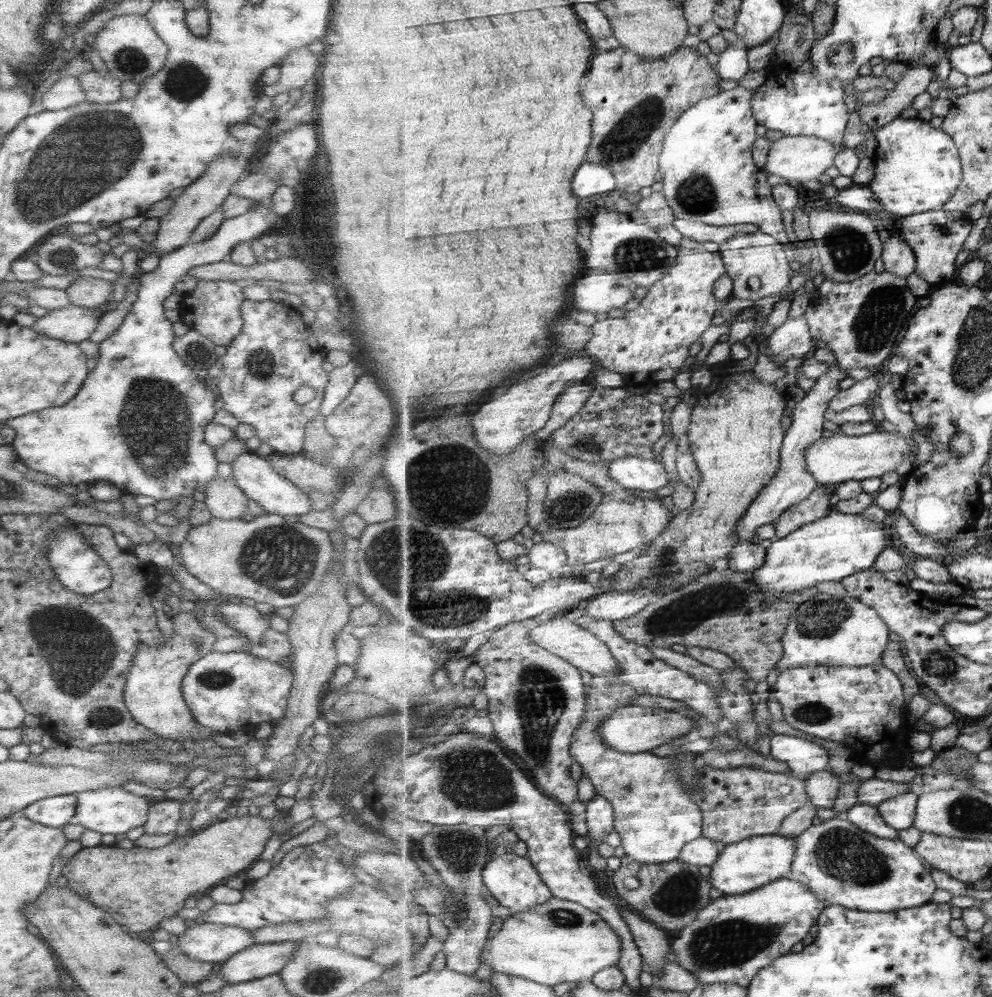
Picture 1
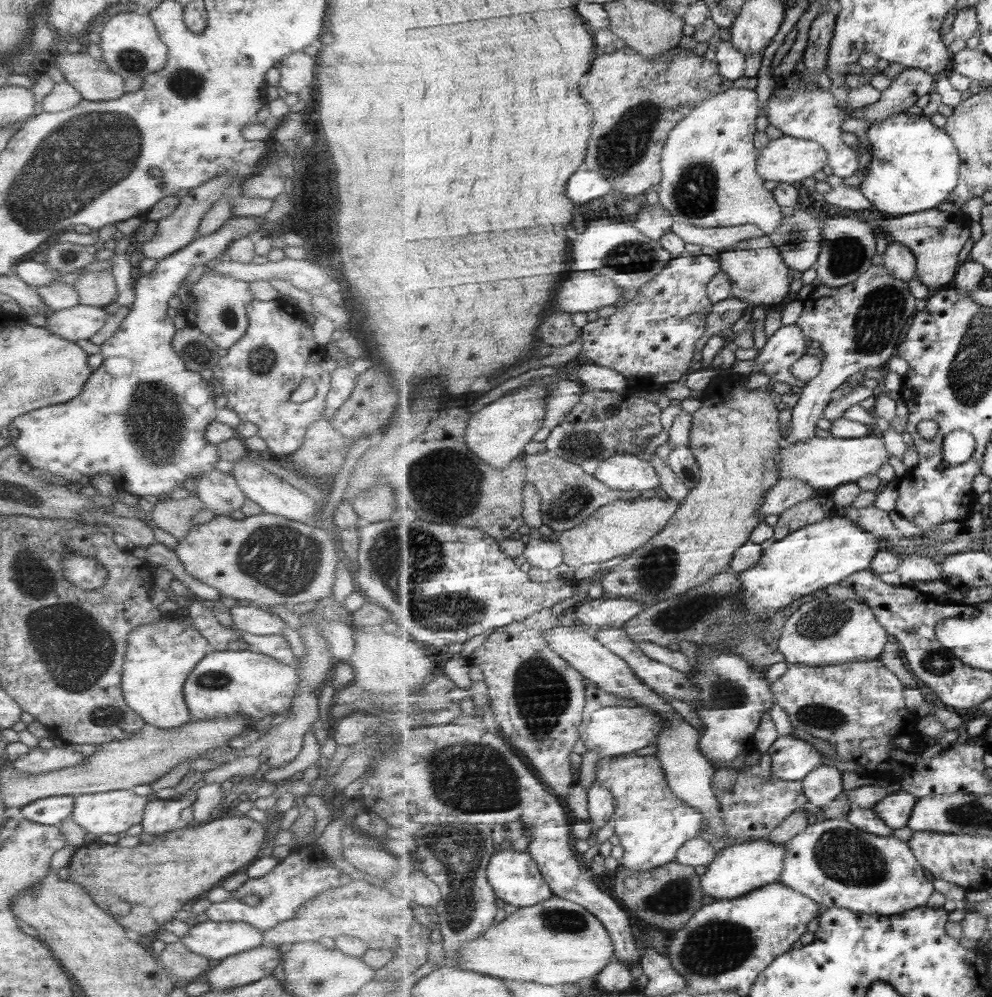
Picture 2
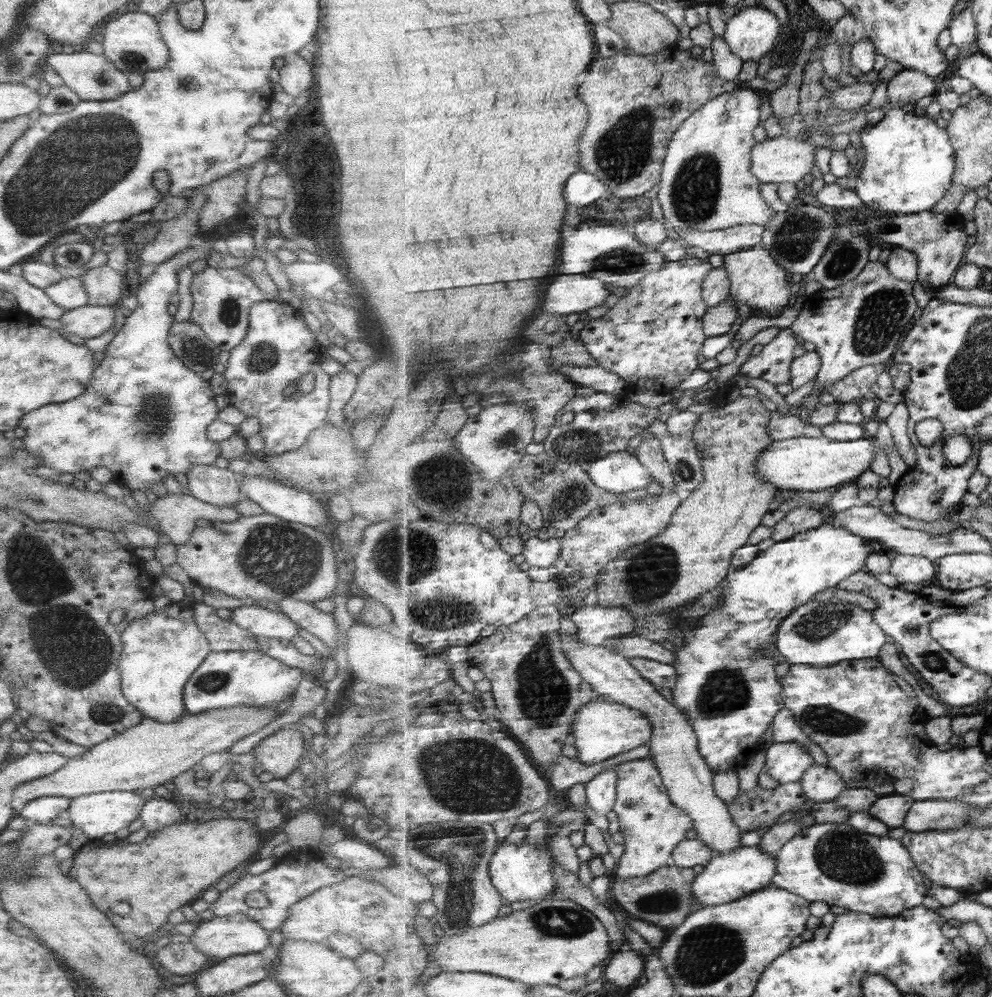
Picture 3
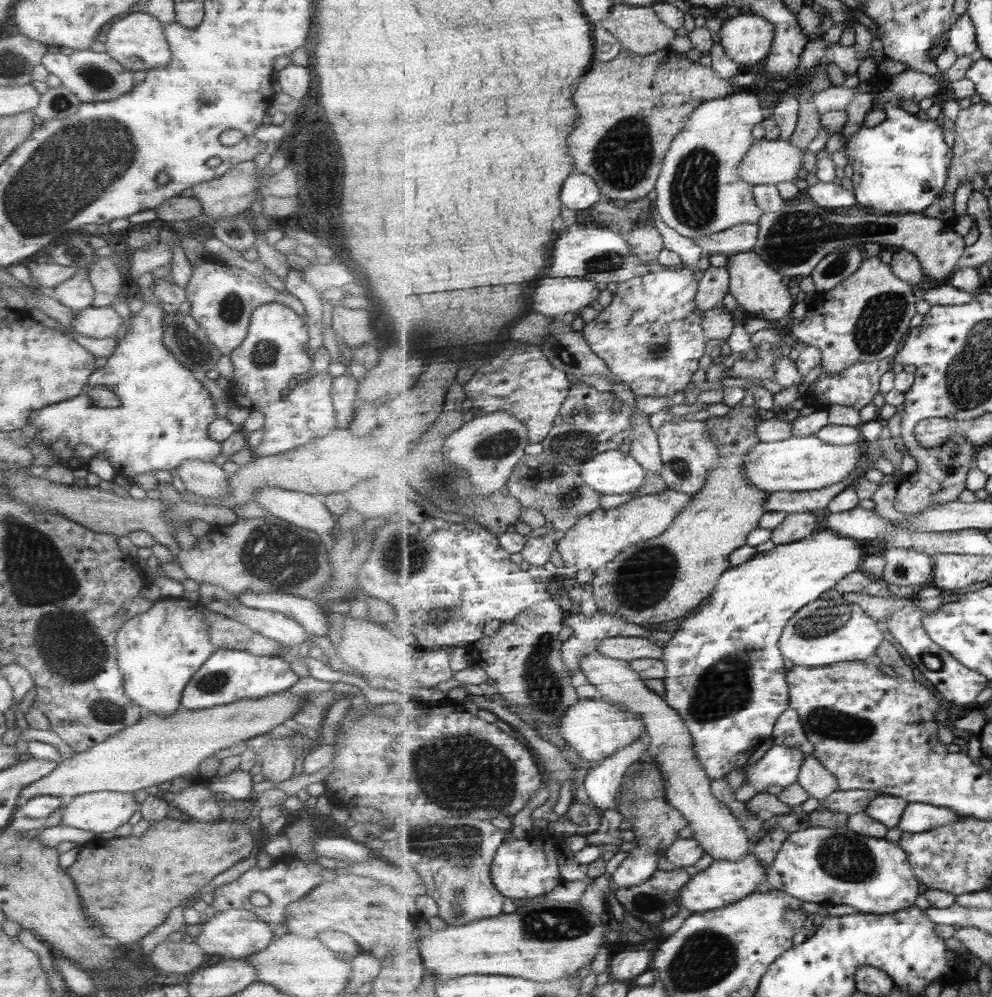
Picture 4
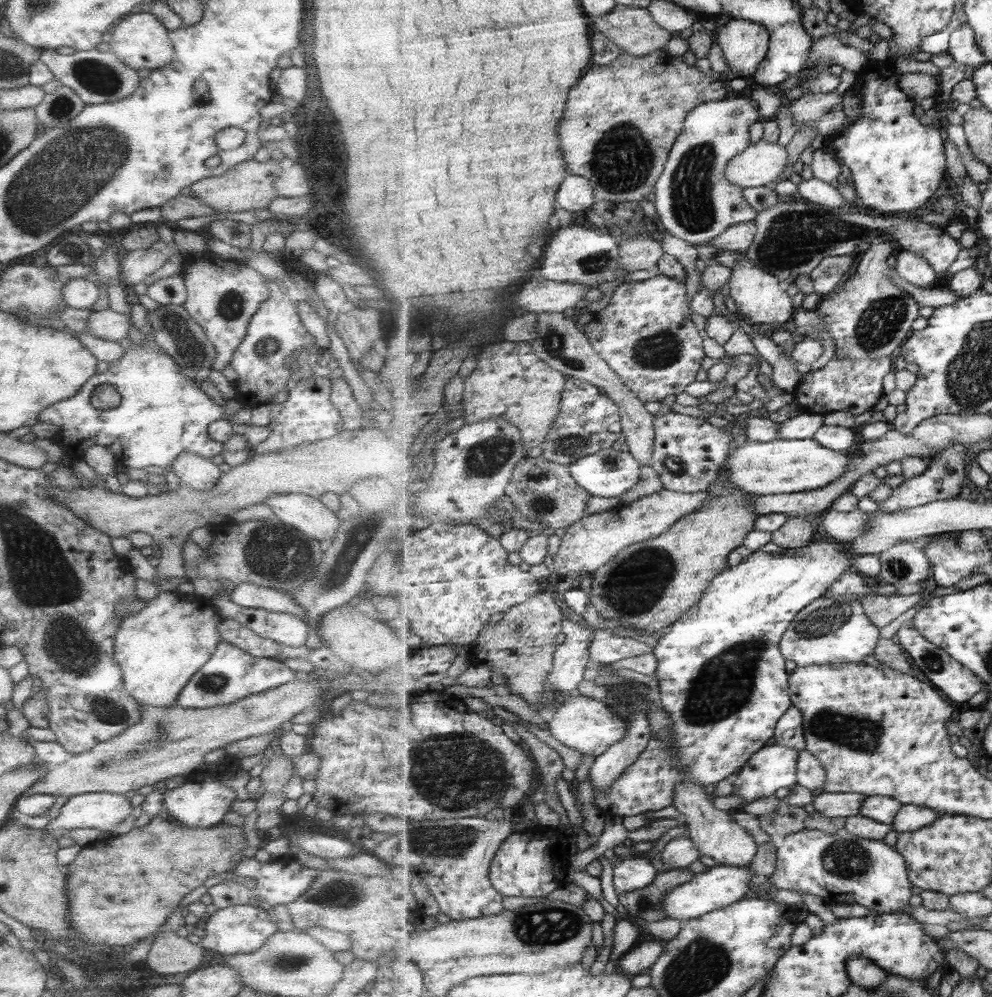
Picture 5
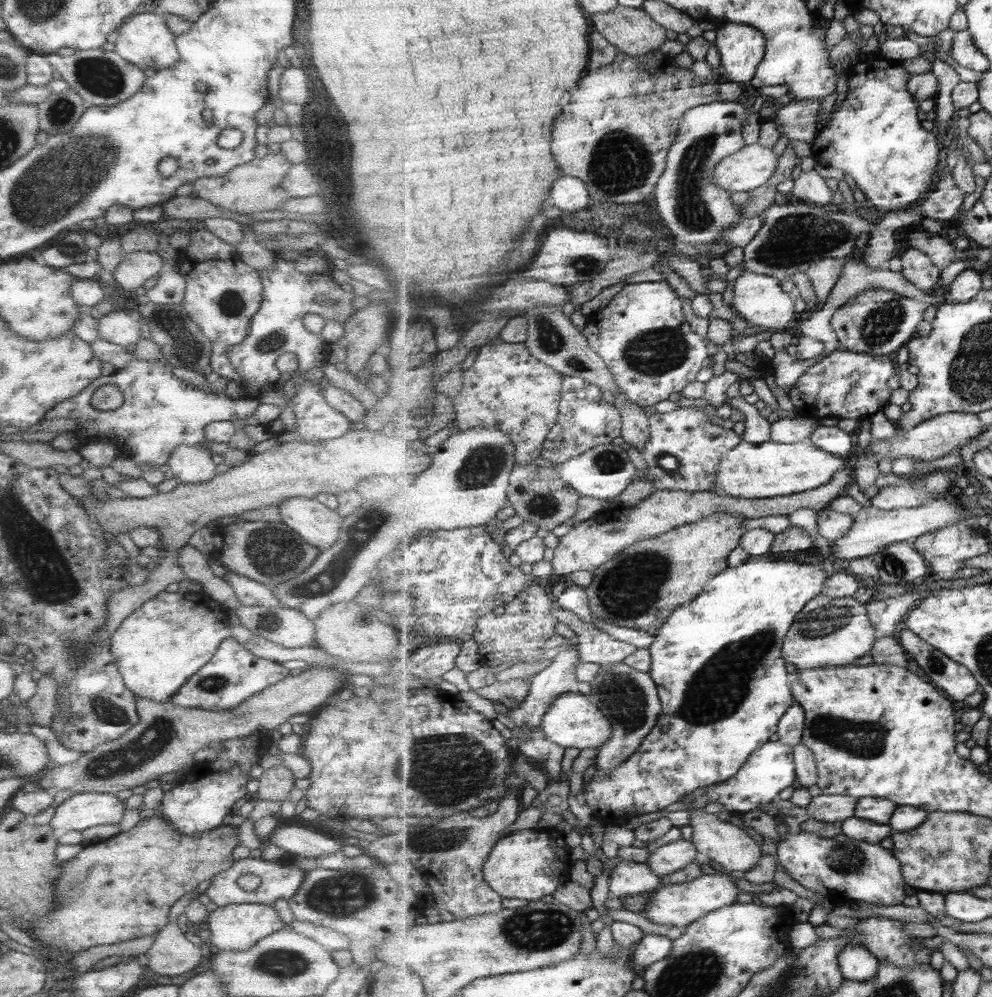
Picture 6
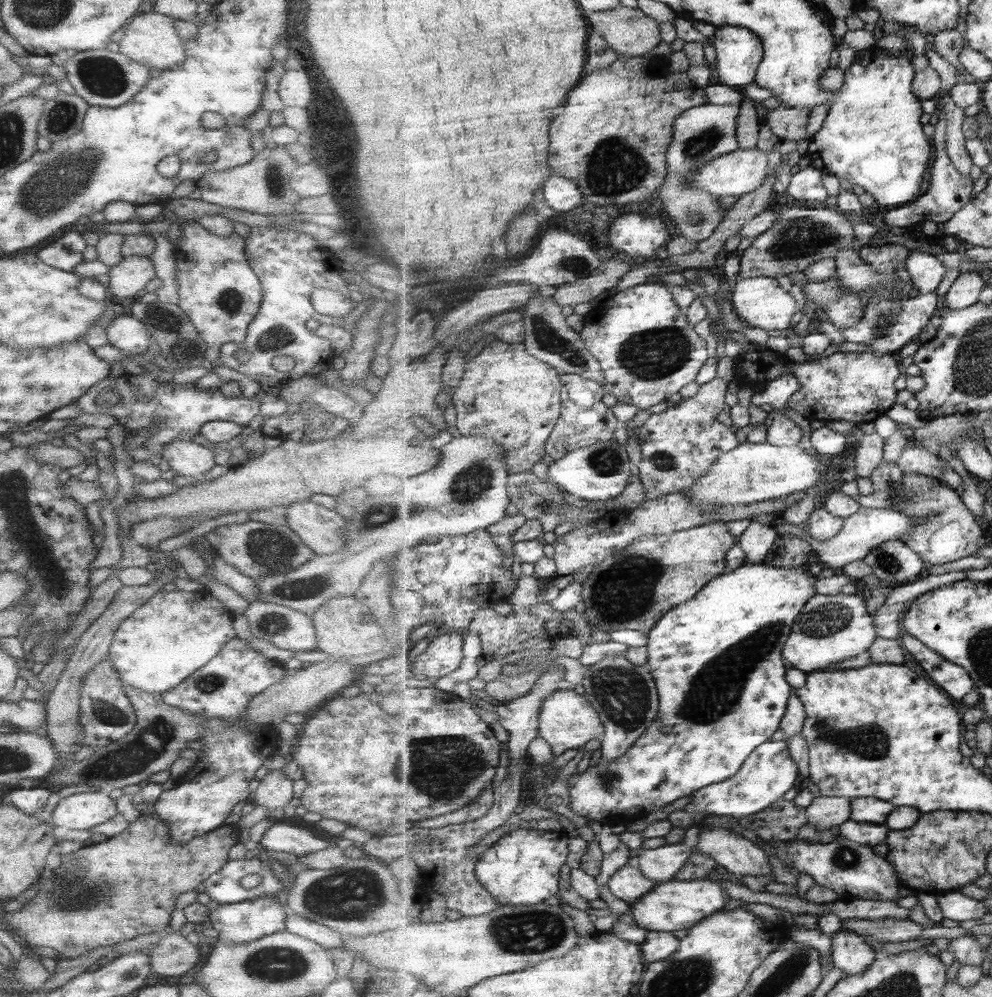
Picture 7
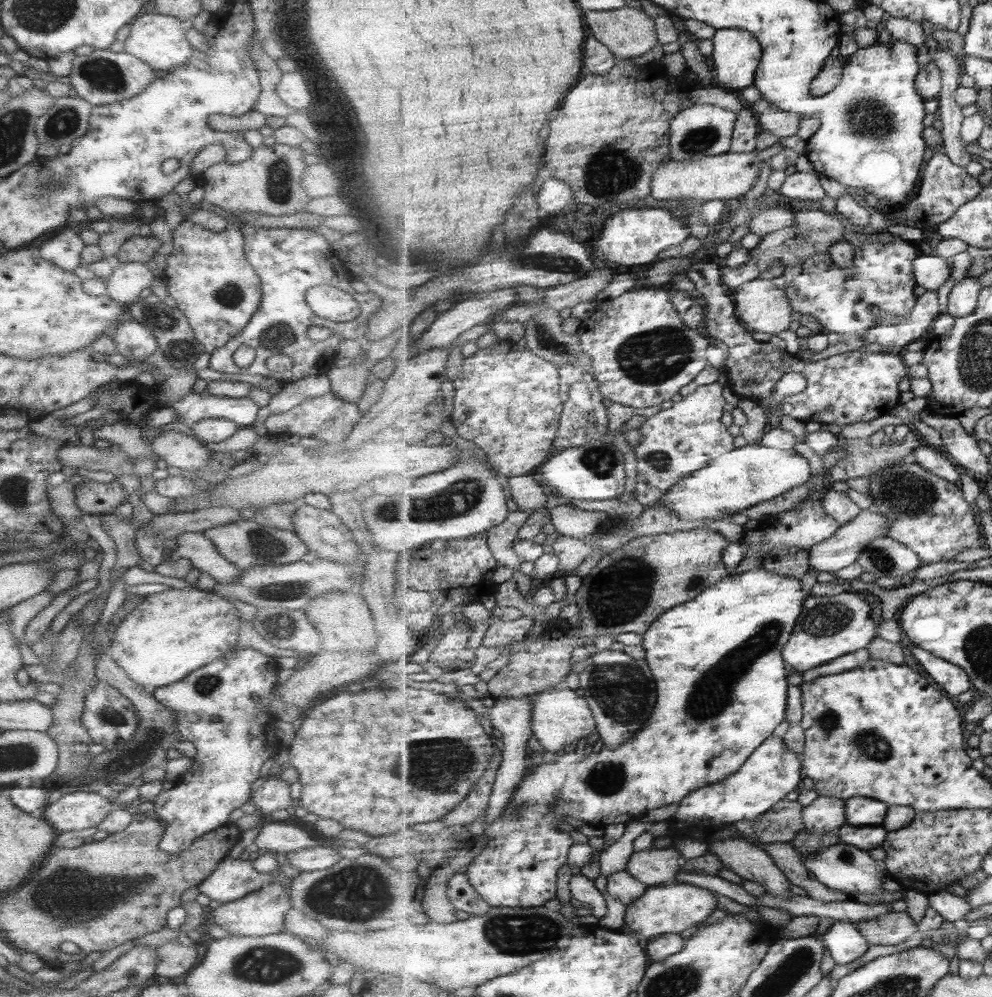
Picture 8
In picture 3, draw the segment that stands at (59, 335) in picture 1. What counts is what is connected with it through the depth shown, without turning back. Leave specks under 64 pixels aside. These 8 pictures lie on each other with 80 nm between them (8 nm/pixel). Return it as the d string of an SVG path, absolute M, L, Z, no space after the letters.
M79 306L75 310L67 310L59 318L63 335L73 334L85 340L97 338L114 324L112 306Z

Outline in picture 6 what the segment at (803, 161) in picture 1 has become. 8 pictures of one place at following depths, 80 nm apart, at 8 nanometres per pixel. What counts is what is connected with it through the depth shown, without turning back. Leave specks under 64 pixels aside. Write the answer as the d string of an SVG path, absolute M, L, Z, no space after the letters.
M757 142L724 158L714 170L714 181L732 193L750 192L763 186L776 173L779 163L774 147Z

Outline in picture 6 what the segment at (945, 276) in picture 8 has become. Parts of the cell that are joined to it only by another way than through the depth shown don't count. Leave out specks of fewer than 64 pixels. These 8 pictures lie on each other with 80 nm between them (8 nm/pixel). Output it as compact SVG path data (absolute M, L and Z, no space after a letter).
M909 248L900 256L902 274L921 291L932 293L942 278L942 270L932 258L917 248Z

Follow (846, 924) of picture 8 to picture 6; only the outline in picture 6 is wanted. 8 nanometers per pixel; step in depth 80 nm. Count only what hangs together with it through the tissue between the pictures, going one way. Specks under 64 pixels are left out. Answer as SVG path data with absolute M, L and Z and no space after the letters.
M850 942L840 953L840 967L846 980L873 980L880 971L880 960L867 946Z

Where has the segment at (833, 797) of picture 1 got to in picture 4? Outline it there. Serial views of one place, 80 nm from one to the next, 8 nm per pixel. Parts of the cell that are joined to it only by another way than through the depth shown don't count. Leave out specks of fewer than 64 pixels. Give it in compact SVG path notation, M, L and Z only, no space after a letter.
M807 756L805 765L801 767L801 773L798 784L809 792L812 798L818 802L823 799L829 799L831 794L839 791L839 782L837 777L813 756Z

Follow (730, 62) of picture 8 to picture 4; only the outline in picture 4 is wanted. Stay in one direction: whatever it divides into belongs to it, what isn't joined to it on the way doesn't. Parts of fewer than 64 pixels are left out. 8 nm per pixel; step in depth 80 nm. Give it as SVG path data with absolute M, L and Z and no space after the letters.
M741 13L720 24L721 43L745 73L752 73L766 60L776 37L776 26L764 16Z

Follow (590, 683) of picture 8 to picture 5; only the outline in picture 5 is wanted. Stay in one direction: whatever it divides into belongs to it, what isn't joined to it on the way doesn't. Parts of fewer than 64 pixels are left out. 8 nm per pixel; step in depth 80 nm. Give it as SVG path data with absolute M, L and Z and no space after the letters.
M622 680L622 682L606 682L596 681L597 685L603 685L608 690L606 705L610 706L618 715L629 721L628 734L621 742L614 744L606 750L601 757L596 758L593 768L591 768L590 776L593 778L593 787L597 793L605 793L613 787L615 782L623 776L625 771L633 767L633 763L641 757L643 751L650 745L652 739L652 732L650 729L650 722L647 716L647 711L654 703L649 696L649 688L646 685L638 682L631 682L630 680Z

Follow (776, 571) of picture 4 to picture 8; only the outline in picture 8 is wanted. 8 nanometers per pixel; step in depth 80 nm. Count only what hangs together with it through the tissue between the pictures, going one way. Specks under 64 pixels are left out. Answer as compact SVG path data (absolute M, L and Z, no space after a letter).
M764 567L749 572L733 573L727 578L720 580L711 588L704 590L703 594L693 599L693 602L687 602L676 606L664 612L650 626L650 629L643 635L645 650L647 650L646 661L650 664L652 673L658 687L658 701L656 708L652 712L652 717L647 721L647 724L625 744L617 748L602 749L597 753L587 755L584 751L577 754L561 753L559 758L551 764L544 764L537 768L531 768L528 774L525 775L519 790L515 791L515 797L511 801L511 805L505 809L503 817L499 817L493 825L489 825L489 829L484 832L488 838L488 843L483 846L482 851L478 854L469 865L466 873L469 875L469 880L474 886L477 894L481 898L485 898L492 907L507 907L507 908L539 908L544 906L545 902L557 899L557 870L565 864L569 864L568 858L570 848L573 846L569 834L561 832L555 825L558 822L563 822L563 818L571 817L579 819L591 826L606 828L611 824L625 824L638 821L649 810L669 806L670 804L681 803L689 794L695 790L704 788L705 786L713 785L724 778L736 774L743 768L752 757L756 750L775 734L775 728L781 726L781 722L786 720L788 710L788 688L790 687L787 681L787 668L785 668L785 659L783 648L788 644L792 637L793 631L800 614L803 612L805 601L811 595L803 590L803 582L800 578L780 575L775 572L769 572Z

